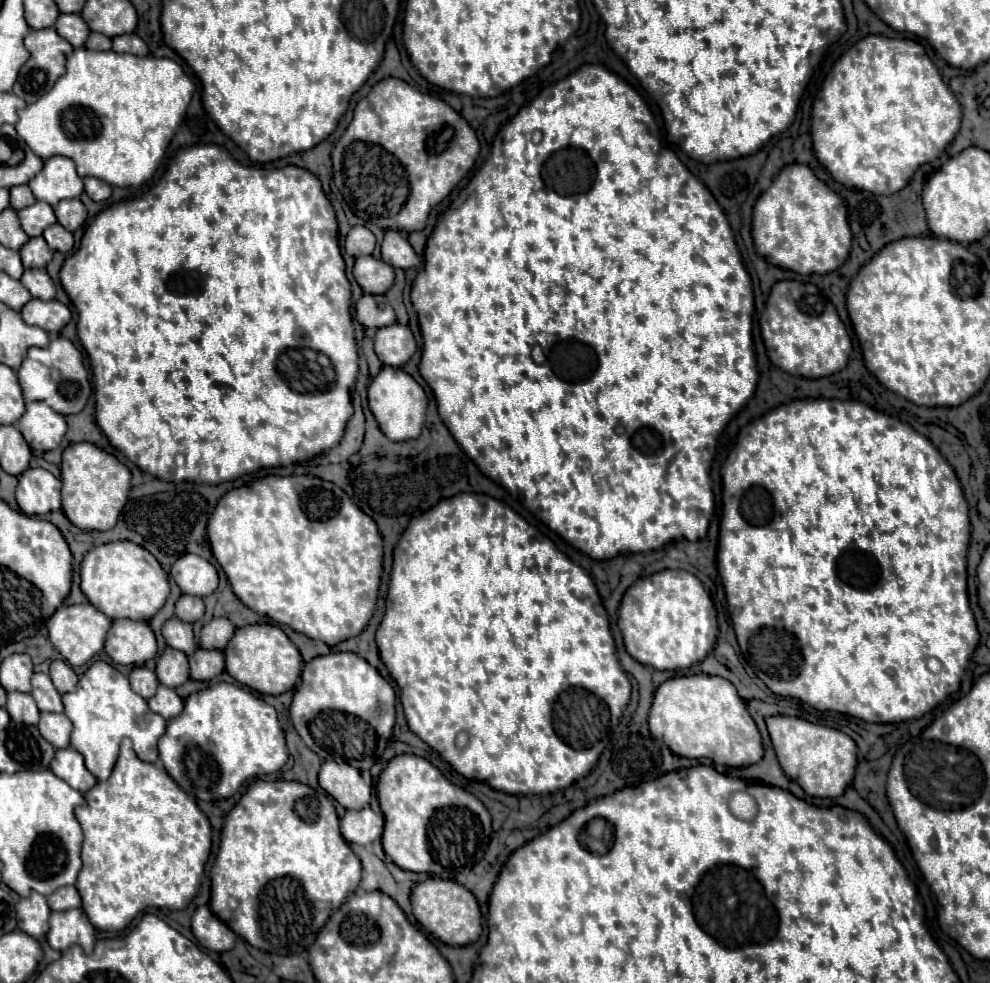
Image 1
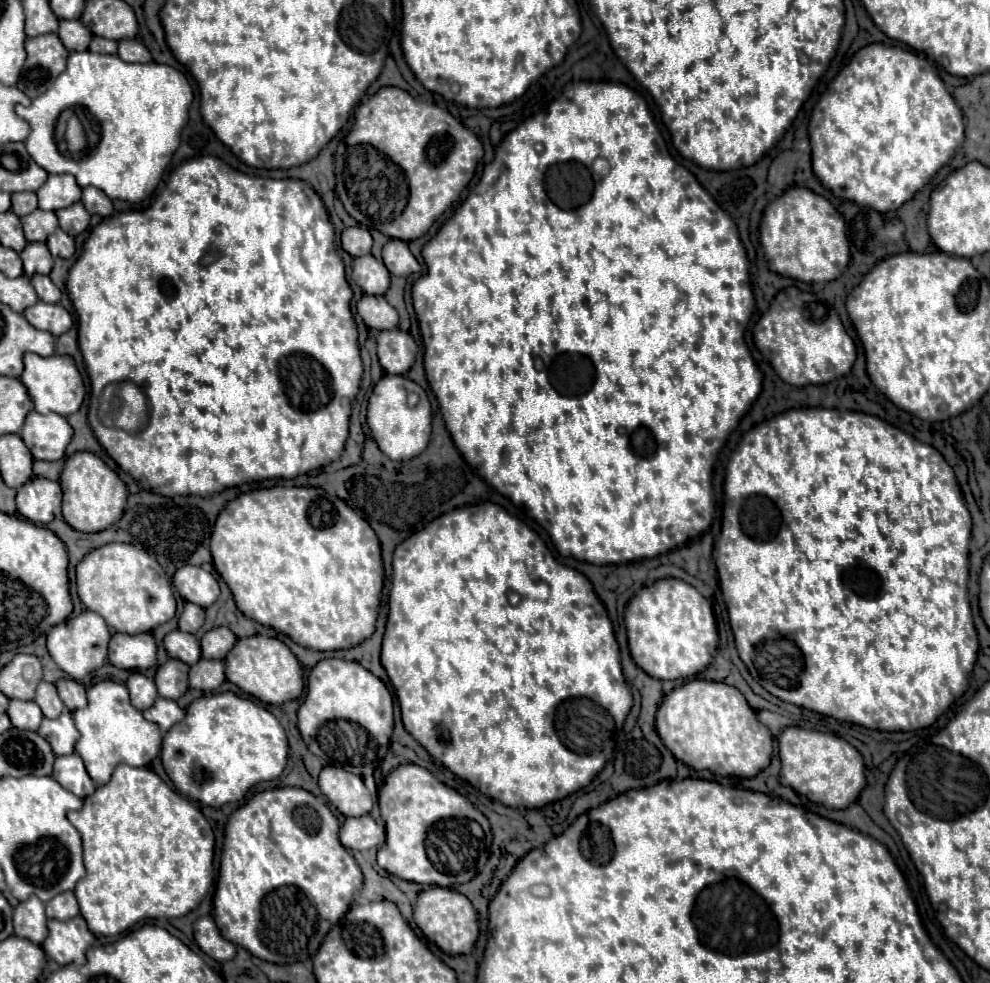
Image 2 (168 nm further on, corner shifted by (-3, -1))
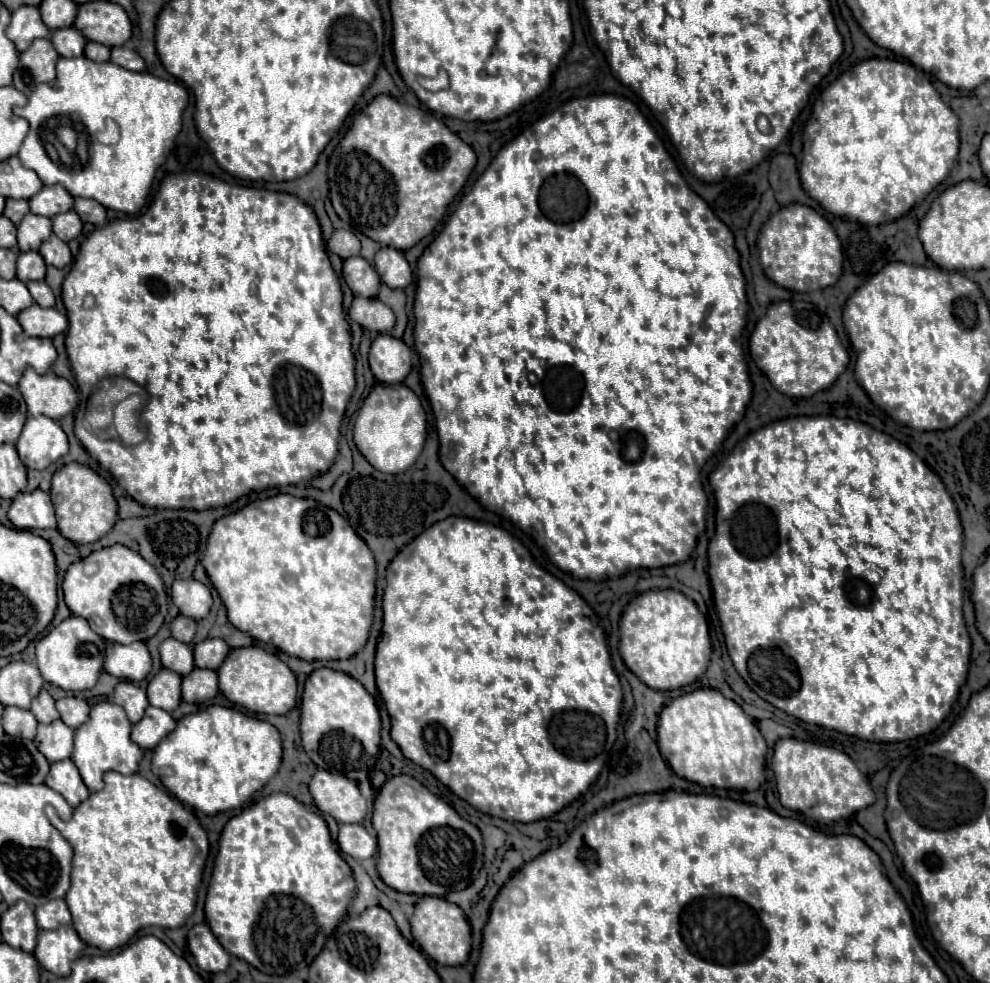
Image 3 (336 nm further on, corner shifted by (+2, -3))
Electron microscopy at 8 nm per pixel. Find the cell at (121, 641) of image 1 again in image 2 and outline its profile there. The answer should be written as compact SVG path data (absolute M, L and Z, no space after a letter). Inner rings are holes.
M116 633L110 639L108 661L118 669L146 671L156 665L156 641L152 633L124 635Z

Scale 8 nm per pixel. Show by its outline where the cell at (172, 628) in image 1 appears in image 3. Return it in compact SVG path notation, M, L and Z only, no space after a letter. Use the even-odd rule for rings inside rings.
M173 637L165 639L161 643L159 651L161 651L163 667L167 667L167 669L171 669L171 671L175 671L179 675L187 675L195 667L191 647L181 643L181 641L177 641L177 639L173 639Z

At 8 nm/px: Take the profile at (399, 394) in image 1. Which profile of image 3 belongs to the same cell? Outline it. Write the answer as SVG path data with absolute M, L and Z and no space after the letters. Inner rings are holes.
M377 383L359 409L353 427L353 439L357 449L367 457L367 461L375 469L395 475L395 473L403 473L417 461L425 443L425 433L427 433L425 425L427 421L421 401L407 385Z

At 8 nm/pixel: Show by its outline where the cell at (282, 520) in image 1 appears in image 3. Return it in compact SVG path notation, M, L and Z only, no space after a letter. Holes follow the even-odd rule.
M275 495L271 499L259 501L255 507L255 501L245 505L243 509L225 515L221 519L215 521L211 535L207 539L207 549L205 549L205 557L203 557L203 567L213 583L213 587L217 589L217 593L223 599L223 605L227 609L227 617L231 611L229 621L249 633L253 639L259 639L263 643L275 645L281 651L305 659L305 661L315 661L315 659L349 659L353 657L367 641L369 637L369 629L373 623L373 601L375 601L375 559L371 549L367 547L367 543L351 529L351 525L347 523L347 519L343 519L335 509L329 509L325 505L319 505L313 499L305 499L305 497L295 497L295 495Z

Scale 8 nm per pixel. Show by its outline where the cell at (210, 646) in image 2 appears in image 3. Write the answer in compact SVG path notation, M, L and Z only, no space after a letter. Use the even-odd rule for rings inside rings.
M205 639L195 645L195 665L205 669L219 669L229 653L229 645L223 639Z

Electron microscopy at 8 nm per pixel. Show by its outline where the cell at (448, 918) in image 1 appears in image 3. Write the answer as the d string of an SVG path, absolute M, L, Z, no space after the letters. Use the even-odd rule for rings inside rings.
M425 895L415 905L413 917L409 921L411 921L413 939L433 961L437 961L441 965L463 965L467 961L469 949L471 949L471 927L459 905L455 905L443 897Z

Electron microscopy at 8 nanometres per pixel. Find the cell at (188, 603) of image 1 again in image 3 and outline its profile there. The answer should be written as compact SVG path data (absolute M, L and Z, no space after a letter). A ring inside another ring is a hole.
M177 615L171 621L171 633L173 633L173 637L179 639L179 641L183 641L183 643L191 643L195 631L197 631L197 621L191 619L191 617Z

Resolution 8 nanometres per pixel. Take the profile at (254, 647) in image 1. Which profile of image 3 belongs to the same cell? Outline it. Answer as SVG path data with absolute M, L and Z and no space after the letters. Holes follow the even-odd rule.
M239 647L231 649L223 665L219 667L219 689L225 697L235 703L243 705L253 713L271 713L283 715L295 707L297 701L297 679L295 673L275 655L259 649L259 647Z

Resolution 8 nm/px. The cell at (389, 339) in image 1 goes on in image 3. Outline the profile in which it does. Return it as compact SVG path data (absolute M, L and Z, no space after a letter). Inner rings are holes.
M379 335L369 351L369 367L381 383L401 383L411 371L411 349L391 335Z

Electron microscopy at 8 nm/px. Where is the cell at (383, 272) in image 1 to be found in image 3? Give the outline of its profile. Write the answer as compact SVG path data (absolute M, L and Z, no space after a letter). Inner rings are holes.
M361 255L343 261L343 277L351 291L361 297L375 297L381 285L377 271Z

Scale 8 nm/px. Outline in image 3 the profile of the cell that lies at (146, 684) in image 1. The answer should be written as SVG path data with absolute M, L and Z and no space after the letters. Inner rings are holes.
M121 681L121 683L117 683L111 701L123 705L123 709L127 711L127 717L129 717L131 723L137 723L137 721L143 717L147 705L149 705L149 701L147 701L147 691L141 689L141 687L137 687L137 685L131 683L131 681Z

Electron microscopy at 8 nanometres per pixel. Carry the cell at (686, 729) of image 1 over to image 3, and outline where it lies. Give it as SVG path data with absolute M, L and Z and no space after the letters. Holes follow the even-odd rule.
M695 689L665 705L659 713L657 745L679 777L703 787L755 791L765 781L763 735L735 701L715 689Z

